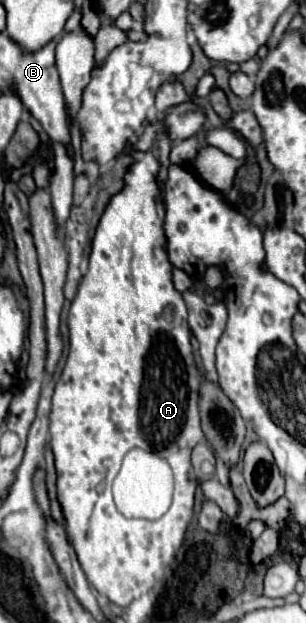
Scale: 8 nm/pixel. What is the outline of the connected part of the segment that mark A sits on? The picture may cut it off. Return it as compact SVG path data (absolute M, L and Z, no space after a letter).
M136 152L136 162L124 176L124 190L110 200L100 218L92 242L88 274L70 306L70 354L52 396L50 414L50 444L58 474L56 494L64 528L88 582L98 594L118 606L128 606L132 600L150 592L154 584L162 580L164 568L182 546L198 486L190 464L190 452L204 436L198 412L200 372L190 346L188 312L182 294L172 284L172 264L162 248L164 204L156 182L158 166L152 152Z

